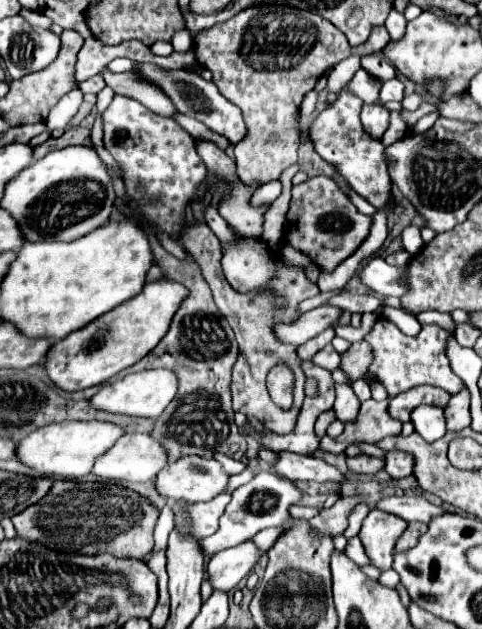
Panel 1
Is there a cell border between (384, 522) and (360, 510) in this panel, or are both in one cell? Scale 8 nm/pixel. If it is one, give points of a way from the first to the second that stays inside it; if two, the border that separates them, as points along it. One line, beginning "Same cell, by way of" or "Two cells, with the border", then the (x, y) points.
Two cells, with the border (359, 536), (362, 523), (367, 519), (367, 516), (370, 514), (371, 510)

